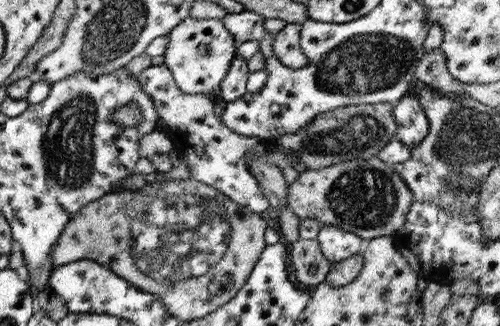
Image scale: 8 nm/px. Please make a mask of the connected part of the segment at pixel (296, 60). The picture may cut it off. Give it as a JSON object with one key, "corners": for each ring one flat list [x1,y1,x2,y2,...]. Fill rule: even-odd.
{"corners":[[291,23,281,29,275,37,272,49,274,55,291,68,301,67,306,63,306,57,300,48,301,24]]}

